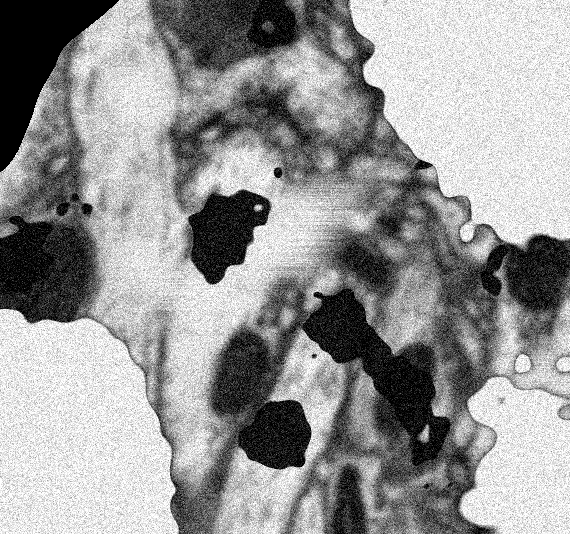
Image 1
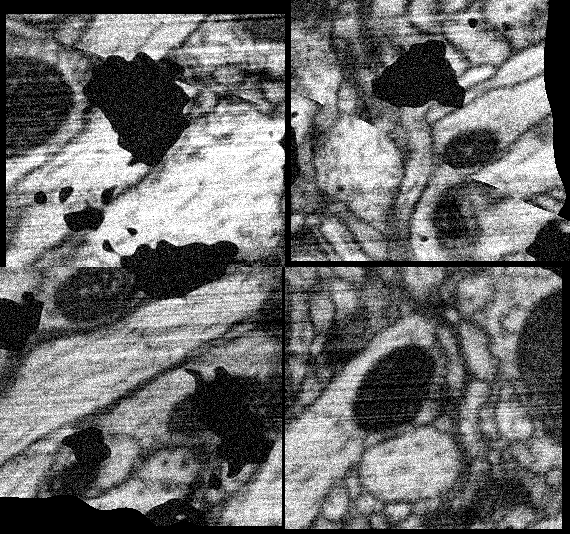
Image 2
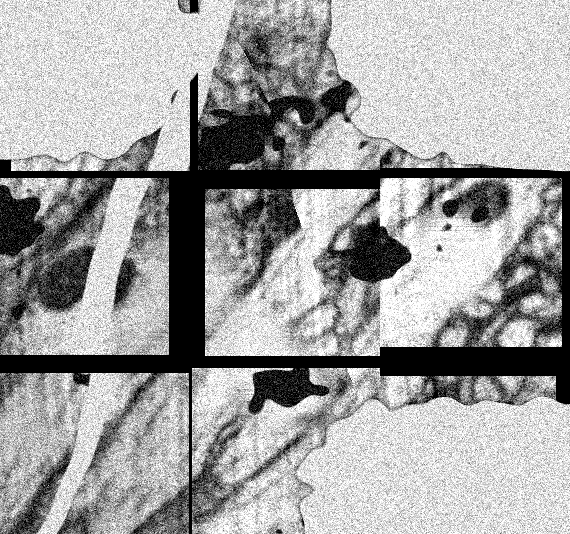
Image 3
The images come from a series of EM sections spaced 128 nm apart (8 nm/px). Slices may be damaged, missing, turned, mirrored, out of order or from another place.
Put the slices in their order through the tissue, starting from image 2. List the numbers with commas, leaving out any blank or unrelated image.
2, 1, 3

